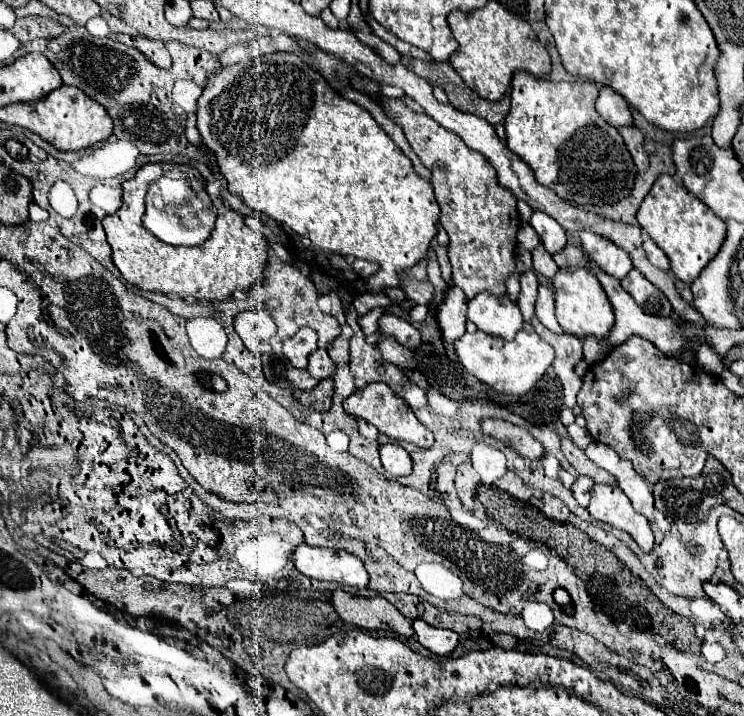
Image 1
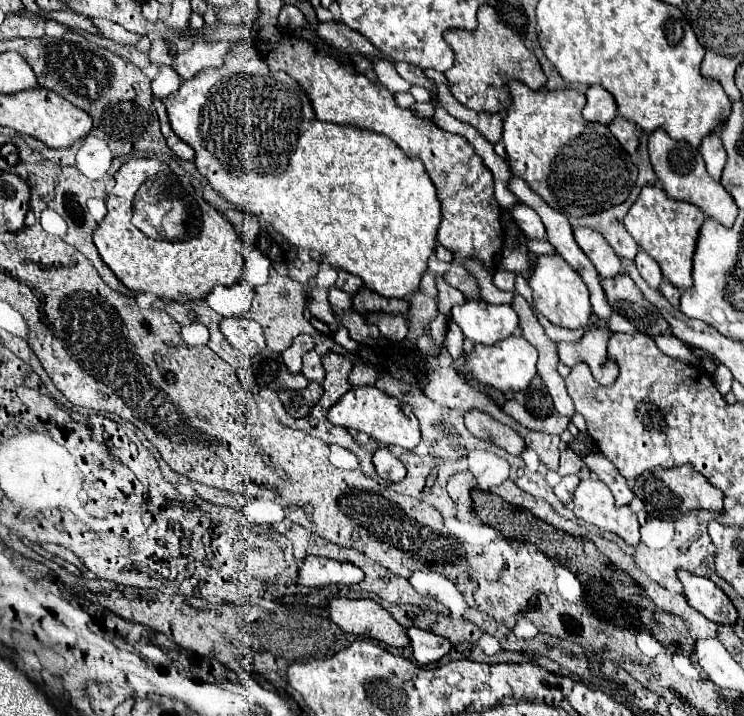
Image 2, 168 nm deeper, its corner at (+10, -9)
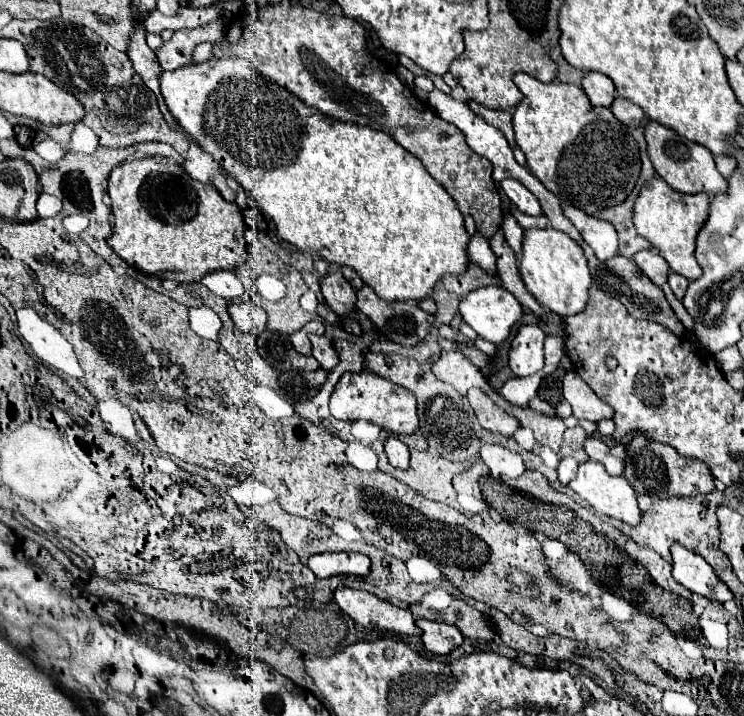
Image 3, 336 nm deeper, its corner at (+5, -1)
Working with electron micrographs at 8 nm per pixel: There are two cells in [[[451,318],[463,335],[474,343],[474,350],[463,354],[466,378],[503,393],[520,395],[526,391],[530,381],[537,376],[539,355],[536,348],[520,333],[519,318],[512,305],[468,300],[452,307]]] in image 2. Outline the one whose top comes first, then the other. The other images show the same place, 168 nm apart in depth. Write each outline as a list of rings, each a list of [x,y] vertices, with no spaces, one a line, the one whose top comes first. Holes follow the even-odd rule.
[[[468,300],[453,306],[451,318],[473,343],[496,344],[519,331],[519,318],[512,305]]]
[[[520,331],[496,344],[474,343],[473,349],[472,352],[463,354],[465,376],[479,385],[489,386],[503,393],[513,392],[520,395],[537,376],[538,351]]]

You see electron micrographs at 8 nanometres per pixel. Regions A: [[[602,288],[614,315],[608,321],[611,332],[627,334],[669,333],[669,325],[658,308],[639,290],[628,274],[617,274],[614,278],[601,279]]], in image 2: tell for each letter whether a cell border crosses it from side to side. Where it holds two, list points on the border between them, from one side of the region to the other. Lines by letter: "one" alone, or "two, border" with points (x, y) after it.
A: two, border (614, 313), (625, 317), (639, 332)

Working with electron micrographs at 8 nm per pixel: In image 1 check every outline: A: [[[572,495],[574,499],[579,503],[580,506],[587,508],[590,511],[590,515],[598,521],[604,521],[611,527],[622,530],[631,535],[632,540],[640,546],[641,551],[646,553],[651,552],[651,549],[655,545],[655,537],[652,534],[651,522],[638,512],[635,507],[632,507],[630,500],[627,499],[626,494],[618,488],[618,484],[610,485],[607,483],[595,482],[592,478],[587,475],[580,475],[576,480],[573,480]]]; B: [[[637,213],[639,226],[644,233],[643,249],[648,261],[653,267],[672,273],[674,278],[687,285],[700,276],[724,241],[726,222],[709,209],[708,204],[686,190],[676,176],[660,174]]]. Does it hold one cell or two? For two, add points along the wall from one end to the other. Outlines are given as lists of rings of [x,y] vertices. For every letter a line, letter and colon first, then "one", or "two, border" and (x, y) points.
A: two, border (595, 482), (588, 490), (587, 507)
B: two, border (644, 235), (648, 235), (667, 257), (670, 271)

